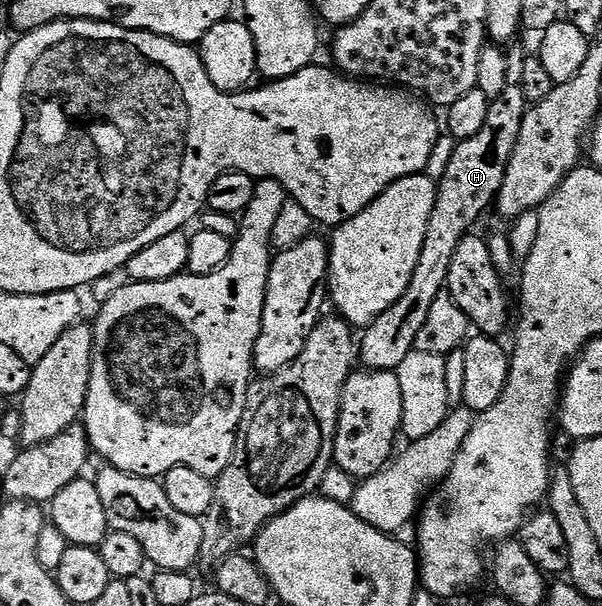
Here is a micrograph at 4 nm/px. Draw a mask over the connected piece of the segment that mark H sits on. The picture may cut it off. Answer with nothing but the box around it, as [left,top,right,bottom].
[359,46,527,371]

